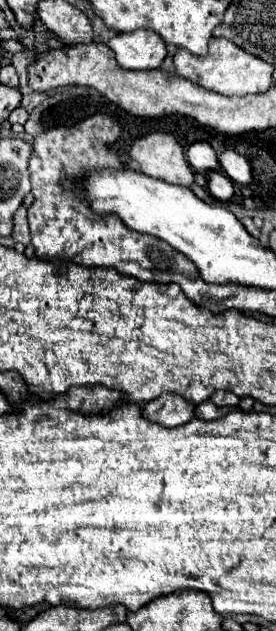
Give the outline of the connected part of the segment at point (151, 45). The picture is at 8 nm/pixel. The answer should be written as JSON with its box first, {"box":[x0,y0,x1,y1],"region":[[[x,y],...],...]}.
{"box":[106,29,168,69],"region":[[[148,29],[118,33],[106,45],[116,53],[116,61],[124,69],[158,69],[168,53],[164,39]]]}

